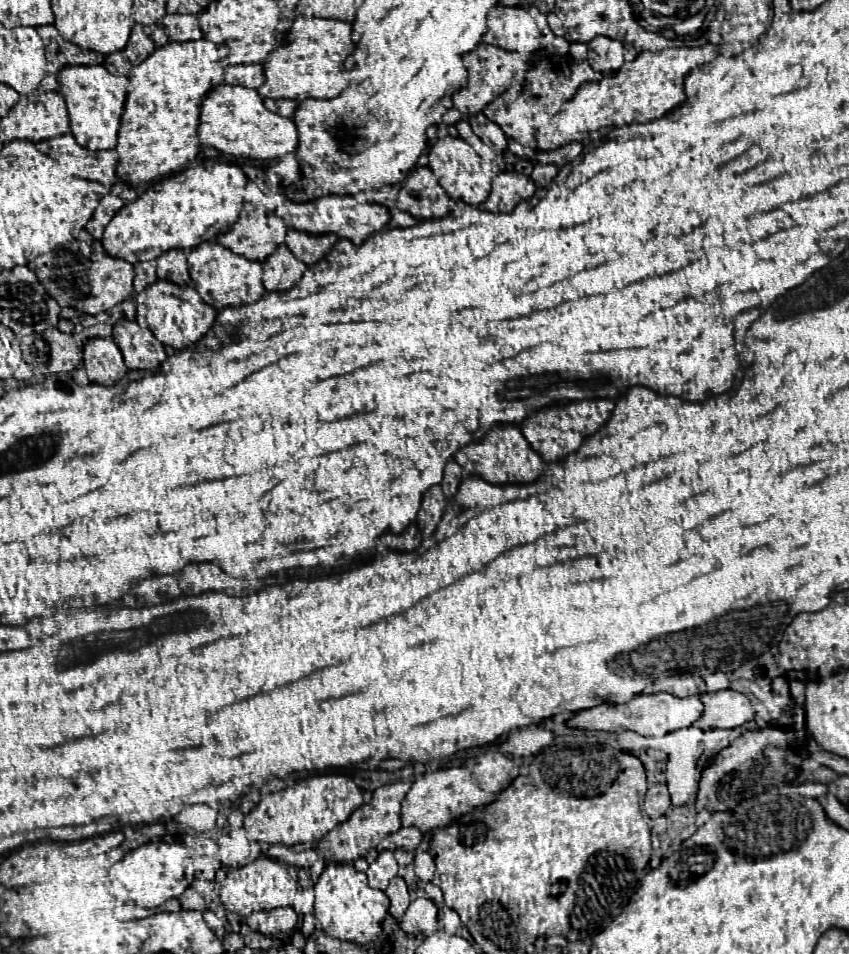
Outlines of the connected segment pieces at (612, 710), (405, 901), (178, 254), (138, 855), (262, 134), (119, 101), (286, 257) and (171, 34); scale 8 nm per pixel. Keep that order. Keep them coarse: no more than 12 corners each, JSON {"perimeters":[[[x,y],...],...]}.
{"perimeters":[[[639,694],[575,716],[581,730],[665,736],[691,726],[697,696]],[[401,878],[389,882],[391,916],[403,916],[409,906],[409,888]],[[183,250],[163,254],[159,272],[179,286],[195,286]],[[149,842],[111,866],[117,904],[153,910],[197,880],[193,852]],[[219,84],[201,104],[205,144],[257,160],[299,142],[259,90]],[[107,64],[63,68],[71,132],[115,148],[129,80]],[[285,246],[263,262],[269,292],[291,290],[307,270]],[[169,14],[165,32],[171,42],[203,38],[199,18]]]}

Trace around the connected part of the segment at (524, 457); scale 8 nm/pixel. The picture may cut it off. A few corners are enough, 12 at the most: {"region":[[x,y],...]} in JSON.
{"region":[[517,426],[457,454],[465,476],[535,482],[541,456]]}

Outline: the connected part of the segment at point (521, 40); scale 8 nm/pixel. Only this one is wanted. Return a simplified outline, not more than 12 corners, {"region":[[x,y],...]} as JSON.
{"region":[[497,4],[487,22],[495,48],[531,54],[541,34],[527,8]]}

